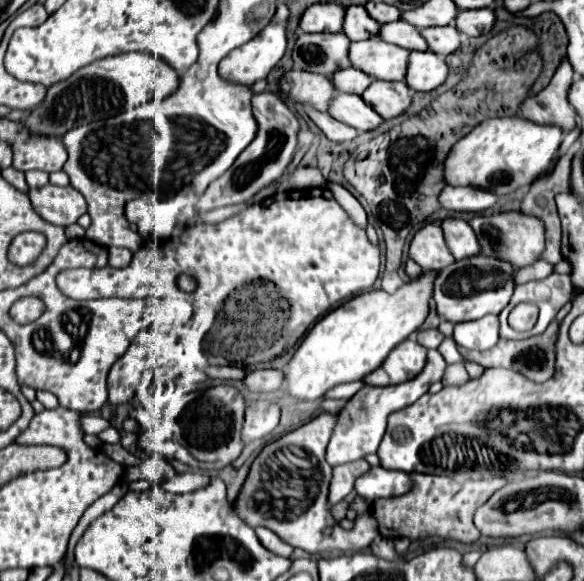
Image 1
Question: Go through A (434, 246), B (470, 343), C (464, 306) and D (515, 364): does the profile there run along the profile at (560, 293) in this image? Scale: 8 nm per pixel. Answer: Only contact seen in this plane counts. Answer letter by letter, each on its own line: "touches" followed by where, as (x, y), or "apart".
A: apart
B: touches (498, 326)
C: touches (509, 300)
D: touches (530, 336)

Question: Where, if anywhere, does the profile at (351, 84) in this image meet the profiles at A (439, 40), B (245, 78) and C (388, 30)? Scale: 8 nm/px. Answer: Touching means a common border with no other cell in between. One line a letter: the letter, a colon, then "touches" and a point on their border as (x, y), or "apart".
A: apart
B: apart
C: apart

